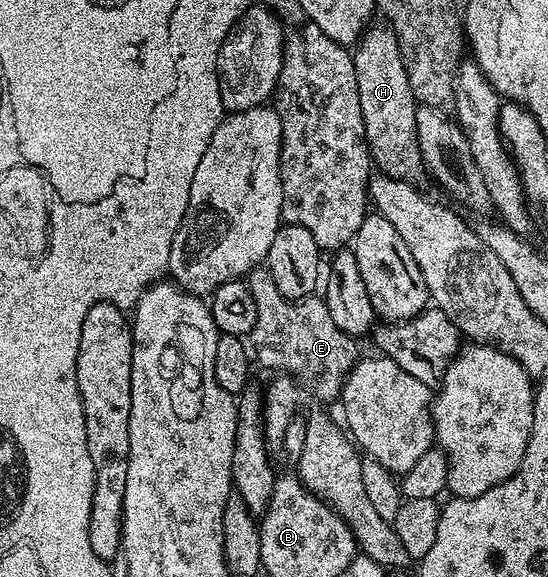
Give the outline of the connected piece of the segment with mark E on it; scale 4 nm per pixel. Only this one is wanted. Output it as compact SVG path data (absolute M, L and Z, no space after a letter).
M265 268L249 271L247 285L257 313L251 335L251 350L256 361L258 358L267 369L284 372L298 383L309 381L310 388L325 402L340 399L341 388L355 365L355 339L343 332L343 328L335 328L335 320L331 320L324 300L317 296L300 300L282 298Z

